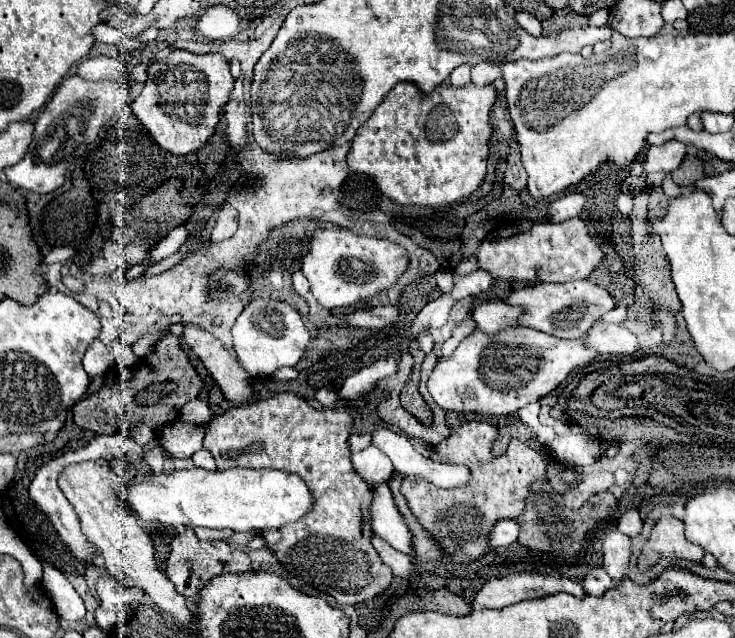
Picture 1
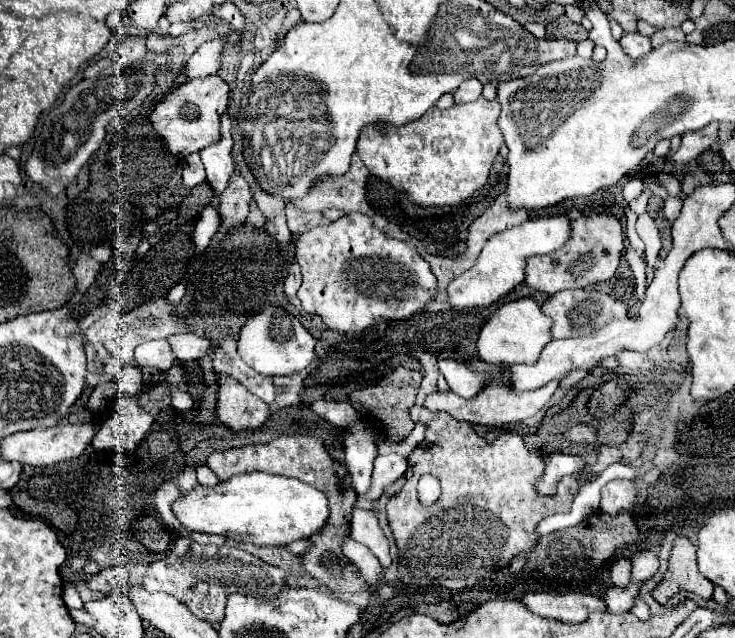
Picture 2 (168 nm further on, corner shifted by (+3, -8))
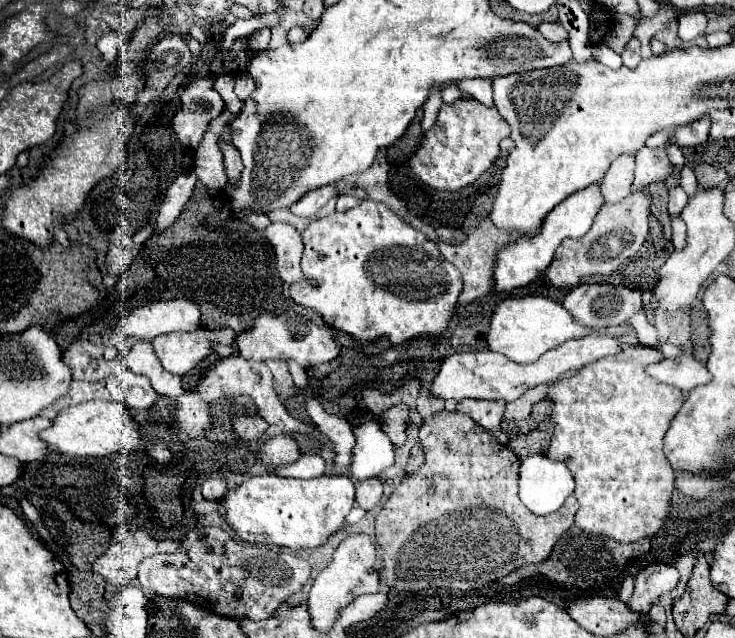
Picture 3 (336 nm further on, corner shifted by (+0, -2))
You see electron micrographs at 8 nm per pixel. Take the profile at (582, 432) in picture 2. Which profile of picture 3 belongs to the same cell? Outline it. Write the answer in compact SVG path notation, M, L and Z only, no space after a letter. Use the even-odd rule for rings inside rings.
M624 346L618 354L602 358L590 366L584 366L570 378L558 380L548 386L548 400L552 400L550 418L556 422L546 456L550 460L564 462L574 480L574 496L580 502L574 524L588 534L602 534L616 542L638 542L640 538L652 538L658 534L670 510L670 498L674 490L674 470L662 452L662 438L684 402L684 392L662 384L646 374L646 366L664 360L662 352L650 346Z

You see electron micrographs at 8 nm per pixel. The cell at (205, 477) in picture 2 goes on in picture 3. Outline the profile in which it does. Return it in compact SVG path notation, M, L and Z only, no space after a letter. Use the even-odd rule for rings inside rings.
M208 476L202 484L202 494L206 500L214 500L218 502L224 494L226 494L226 482L216 478L216 476Z

